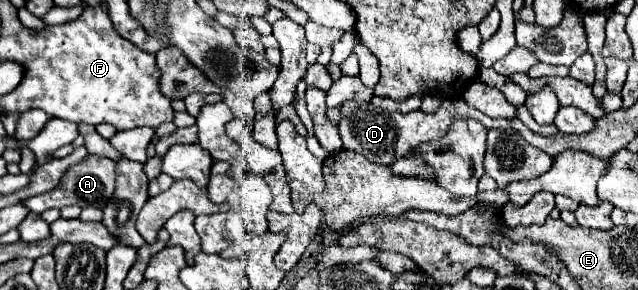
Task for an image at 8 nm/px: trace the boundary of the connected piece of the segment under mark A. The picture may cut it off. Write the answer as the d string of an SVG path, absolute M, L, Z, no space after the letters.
M90 154L80 164L70 166L54 190L44 192L40 196L30 196L28 200L22 200L20 204L24 204L26 208L30 208L30 212L36 212L36 214L42 214L48 208L64 208L64 206L104 208L108 204L108 200L112 198L114 190L116 190L116 162Z

